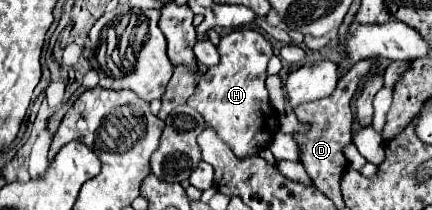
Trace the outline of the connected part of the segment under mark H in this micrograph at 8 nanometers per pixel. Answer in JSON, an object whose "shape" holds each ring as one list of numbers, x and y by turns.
{"shape":[[235,29,233,33,221,37,219,45,219,65,209,67,207,73,199,79,199,85,189,97,189,105,197,109,207,125,211,125,217,137,237,155,247,157,265,149,271,143,271,117,275,115,275,133,277,133,277,113,271,107,269,93,265,87,267,63,273,57,271,43,255,29]]}

